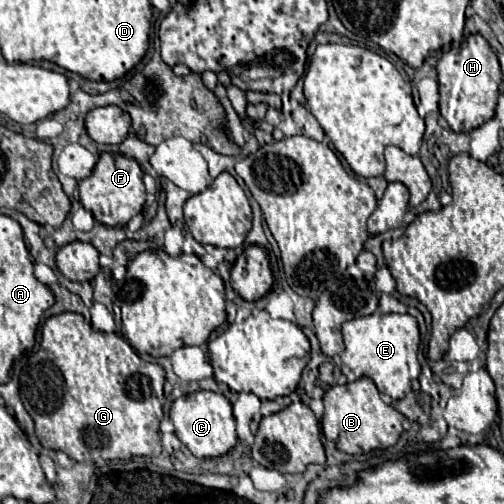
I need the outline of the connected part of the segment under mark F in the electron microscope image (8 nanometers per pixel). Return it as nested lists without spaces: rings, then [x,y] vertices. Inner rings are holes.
[[[102,152],[98,156],[98,164],[94,172],[80,180],[78,190],[80,190],[80,202],[86,210],[94,214],[94,218],[104,224],[104,226],[118,226],[118,224],[128,224],[134,214],[138,214],[144,204],[146,204],[146,186],[142,182],[144,172],[138,166],[134,158],[128,158],[124,154],[108,154]]]

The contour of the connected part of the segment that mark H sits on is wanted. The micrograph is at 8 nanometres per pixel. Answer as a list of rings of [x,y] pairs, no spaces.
[[[480,34],[468,36],[458,50],[446,52],[438,60],[438,86],[440,86],[440,114],[454,132],[472,132],[486,120],[494,118],[502,70],[496,54],[486,38]]]

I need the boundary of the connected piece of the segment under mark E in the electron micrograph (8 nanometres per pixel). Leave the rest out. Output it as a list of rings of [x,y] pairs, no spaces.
[[[410,314],[360,316],[342,324],[342,336],[346,350],[340,356],[340,370],[348,378],[348,382],[368,376],[374,380],[378,390],[392,400],[400,400],[412,390],[412,381],[418,379],[421,373],[417,358],[420,332],[414,316]]]

